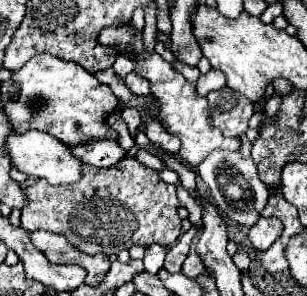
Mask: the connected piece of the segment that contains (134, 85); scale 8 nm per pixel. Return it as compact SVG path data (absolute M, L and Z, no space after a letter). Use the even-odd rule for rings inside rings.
M130 71L124 81L135 95L148 95L150 93L150 83L146 83L146 79L142 79L142 75L136 75L136 71Z

